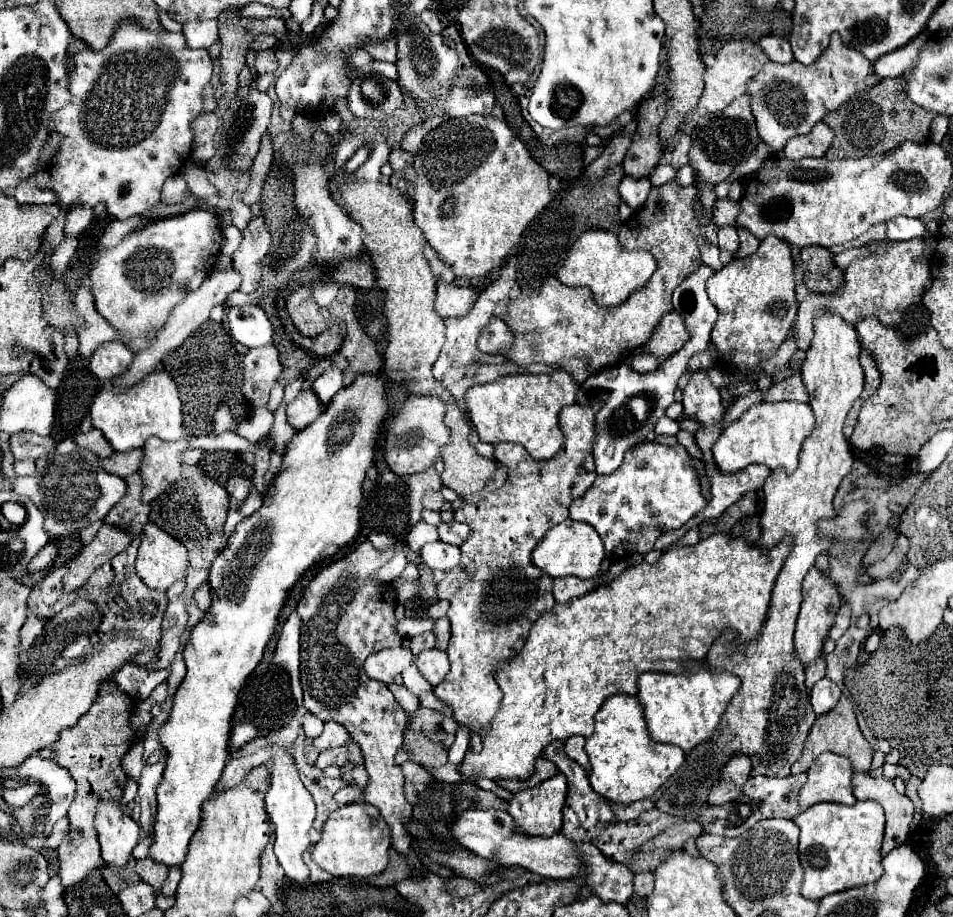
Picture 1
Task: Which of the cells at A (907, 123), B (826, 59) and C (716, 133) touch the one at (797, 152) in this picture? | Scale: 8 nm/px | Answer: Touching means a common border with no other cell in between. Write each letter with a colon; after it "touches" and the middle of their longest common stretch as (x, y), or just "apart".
A: touches (831, 130)
B: touches (801, 134)
C: apart

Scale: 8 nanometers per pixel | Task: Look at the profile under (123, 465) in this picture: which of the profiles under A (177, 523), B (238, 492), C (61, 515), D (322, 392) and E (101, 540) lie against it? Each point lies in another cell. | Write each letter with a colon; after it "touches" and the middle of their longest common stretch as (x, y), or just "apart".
A: apart
B: apart
C: touches (109, 472)
D: apart
E: apart

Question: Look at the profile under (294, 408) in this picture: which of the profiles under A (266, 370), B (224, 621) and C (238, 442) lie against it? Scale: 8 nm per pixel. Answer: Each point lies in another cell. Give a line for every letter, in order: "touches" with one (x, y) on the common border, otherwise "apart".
A: apart
B: touches (309, 423)
C: apart

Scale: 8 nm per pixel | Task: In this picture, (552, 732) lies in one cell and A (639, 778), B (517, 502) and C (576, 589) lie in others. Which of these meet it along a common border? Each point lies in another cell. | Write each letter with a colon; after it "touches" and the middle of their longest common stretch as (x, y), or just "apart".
A: touches (602, 704)
B: touches (508, 662)
C: touches (577, 596)

